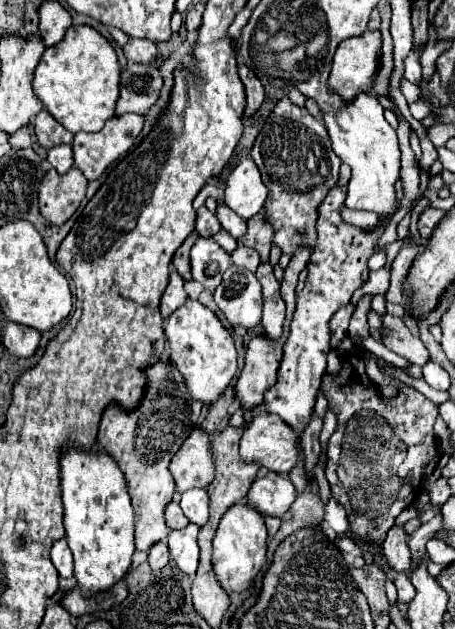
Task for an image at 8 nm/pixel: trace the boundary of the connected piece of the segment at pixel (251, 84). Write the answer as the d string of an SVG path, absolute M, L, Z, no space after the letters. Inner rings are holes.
M244 64L238 66L238 74L240 74L240 80L244 82L244 88L246 88L246 110L244 110L244 116L250 118L264 102L264 88L260 84L260 80L254 76L254 72L250 72Z

